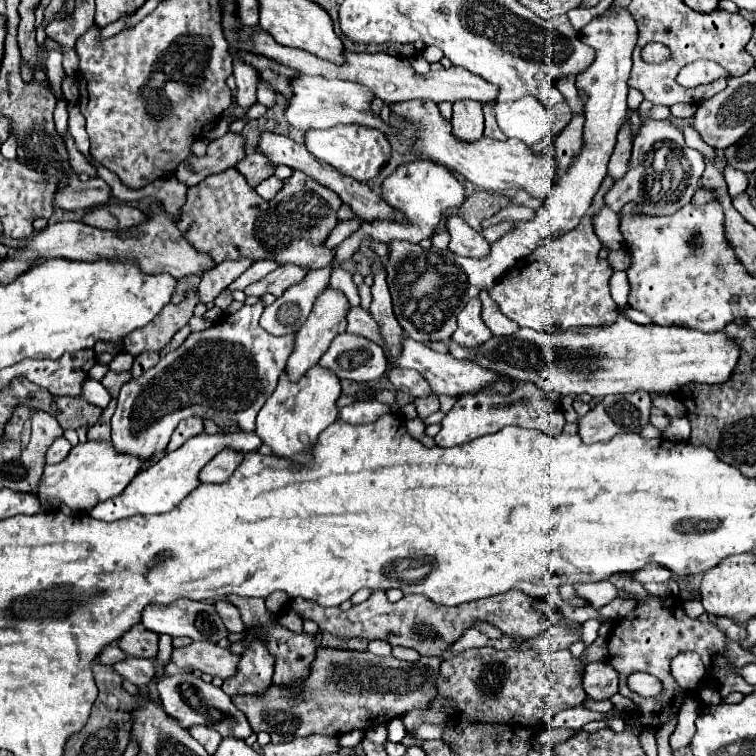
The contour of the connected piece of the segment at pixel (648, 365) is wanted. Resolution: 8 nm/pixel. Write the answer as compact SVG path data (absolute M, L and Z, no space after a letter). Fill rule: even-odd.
M618 315L614 325L598 327L598 329L568 329L566 333L542 333L534 329L520 329L514 335L506 337L492 337L488 343L476 349L460 347L458 343L450 341L450 355L456 359L470 359L476 361L484 369L494 369L498 373L508 375L510 379L532 381L540 385L544 391L558 393L558 395L582 395L588 393L592 397L606 397L606 395L622 395L634 391L648 391L660 395L672 395L688 383L726 383L734 373L738 359L740 359L740 345L726 337L724 331L720 333L698 333L696 329L688 327L660 327L660 325L638 325L630 321L626 315Z

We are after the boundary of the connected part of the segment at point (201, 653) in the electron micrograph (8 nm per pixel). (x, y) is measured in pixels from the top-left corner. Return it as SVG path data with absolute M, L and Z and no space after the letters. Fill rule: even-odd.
M194 641L186 647L174 647L170 661L164 665L164 673L176 675L176 673L192 673L202 671L210 673L212 677L228 679L236 673L240 655L230 653L228 649L222 649L218 645L210 645L208 641Z

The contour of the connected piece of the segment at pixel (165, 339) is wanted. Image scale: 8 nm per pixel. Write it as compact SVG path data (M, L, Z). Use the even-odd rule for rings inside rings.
M198 287L188 289L182 303L176 303L176 305L168 303L158 313L158 317L150 321L150 325L142 329L134 329L134 333L126 335L124 349L134 357L144 351L162 351L170 343L174 333L190 321L190 317L194 315L196 303L198 303Z

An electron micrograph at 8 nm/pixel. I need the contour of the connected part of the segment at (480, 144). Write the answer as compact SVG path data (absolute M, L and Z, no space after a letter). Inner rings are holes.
M402 101L392 103L390 111L406 119L410 125L416 127L416 137L412 141L412 151L426 159L438 161L440 165L460 173L468 181L476 183L480 189L486 191L508 191L508 189L526 189L534 197L546 199L552 191L554 177L556 177L556 159L552 155L534 155L530 147L526 147L518 139L496 141L490 137L482 137L478 141L458 141L452 133L452 123L446 121L434 101Z

